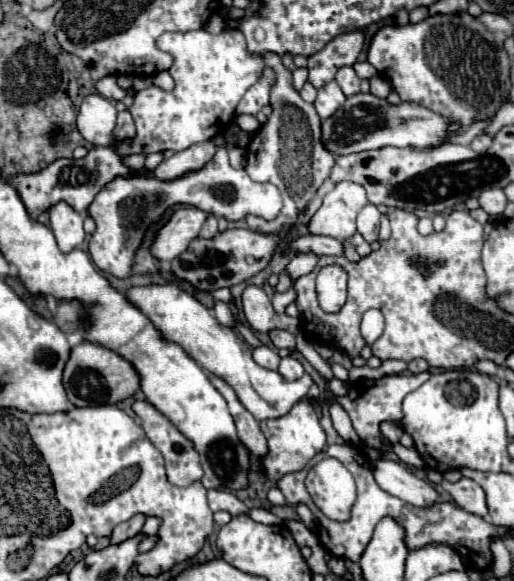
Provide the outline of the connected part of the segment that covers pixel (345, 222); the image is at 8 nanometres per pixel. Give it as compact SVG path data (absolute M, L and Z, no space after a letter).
M339 182L325 194L323 206L309 220L309 234L349 240L357 232L355 218L365 204L367 196L363 186L355 182Z

